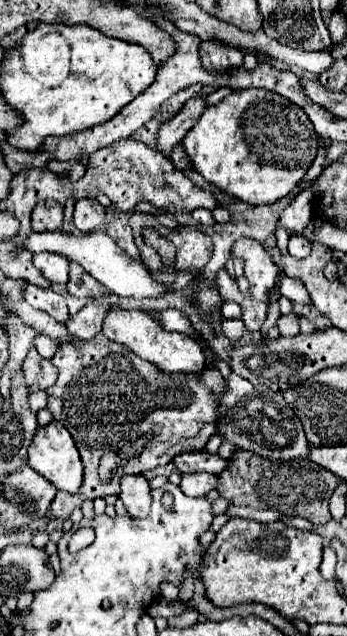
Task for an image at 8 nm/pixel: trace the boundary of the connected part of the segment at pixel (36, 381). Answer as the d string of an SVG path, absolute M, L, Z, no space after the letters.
M33 347L29 349L23 371L25 371L25 379L27 379L31 391L49 389L57 381L57 367L53 367L51 361L43 359Z

